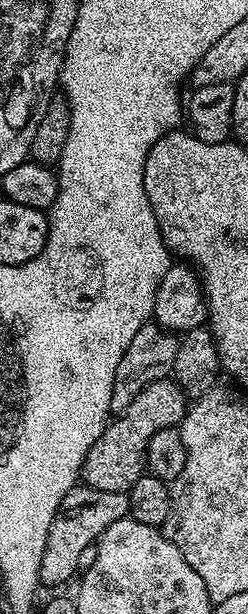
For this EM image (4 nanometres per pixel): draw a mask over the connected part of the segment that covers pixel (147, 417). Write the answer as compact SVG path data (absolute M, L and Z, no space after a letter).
M172 377L158 378L157 381L147 384L147 388L143 392L139 392L139 396L135 396L135 400L131 400L128 408L120 411L106 425L99 440L95 440L95 444L91 444L91 448L81 465L80 481L91 488L97 488L99 492L126 493L135 484L135 480L139 480L141 475L146 473L145 449L151 436L155 436L157 430L180 424L185 418L186 409L187 395Z

